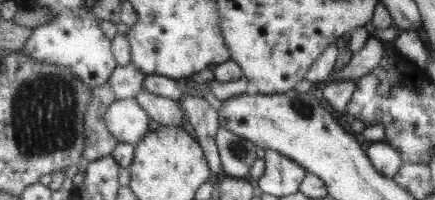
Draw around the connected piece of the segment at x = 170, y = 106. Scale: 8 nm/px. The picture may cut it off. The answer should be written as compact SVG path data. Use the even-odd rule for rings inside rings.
M143 87L134 99L146 110L146 113L162 126L183 127L184 116L177 100L154 95Z

